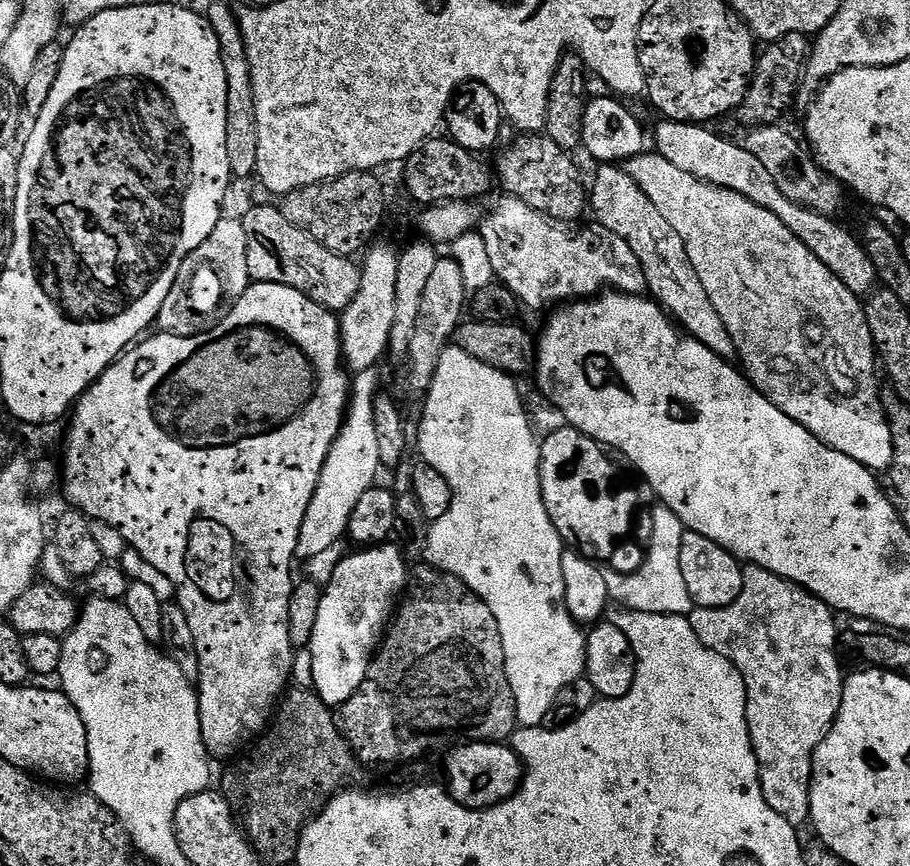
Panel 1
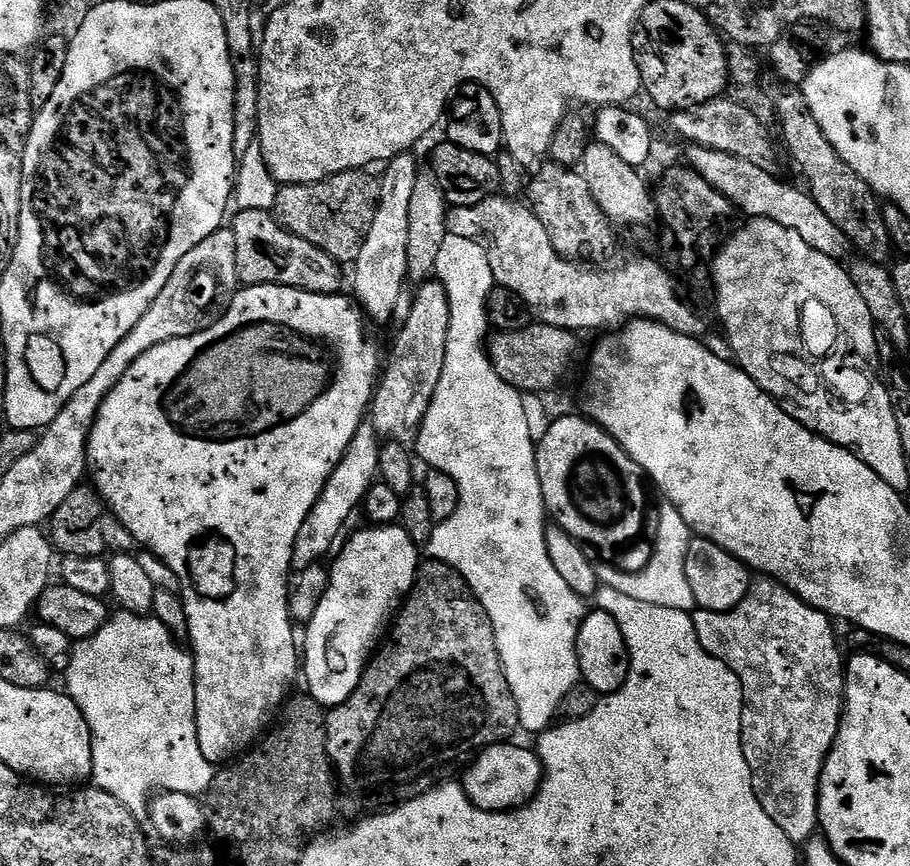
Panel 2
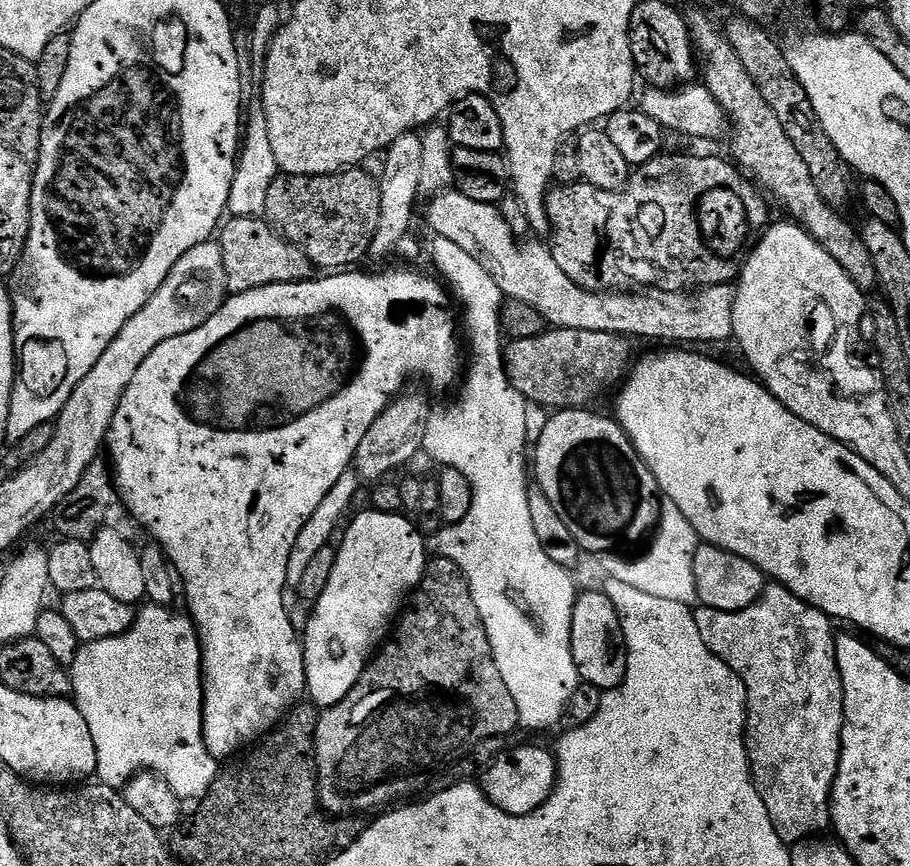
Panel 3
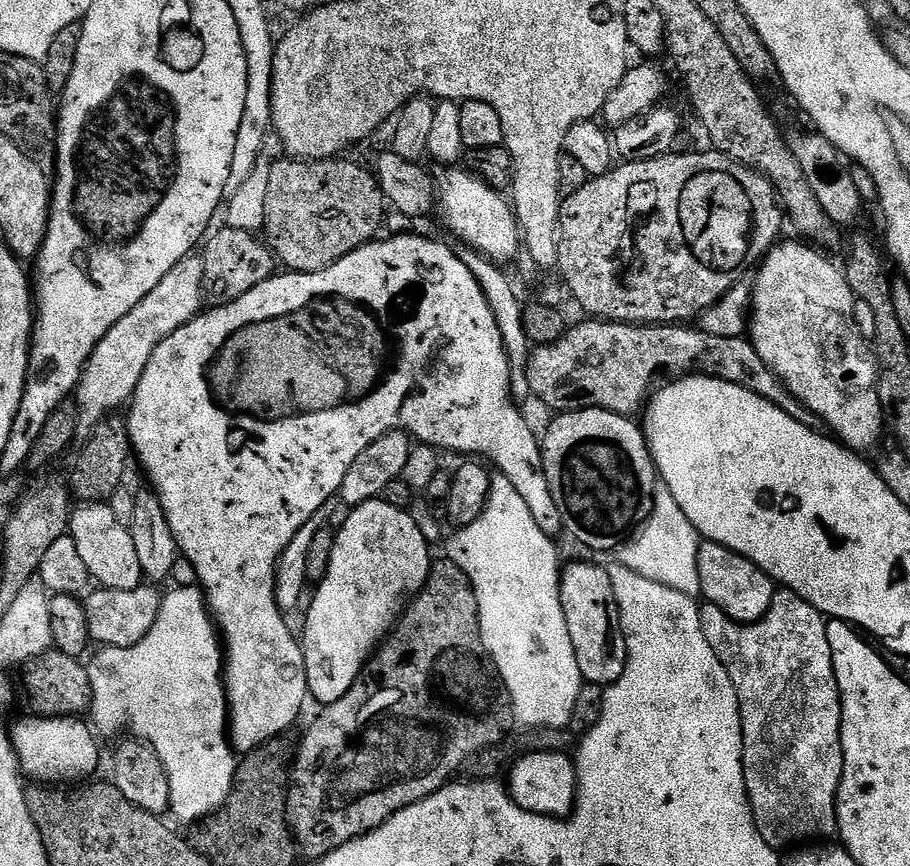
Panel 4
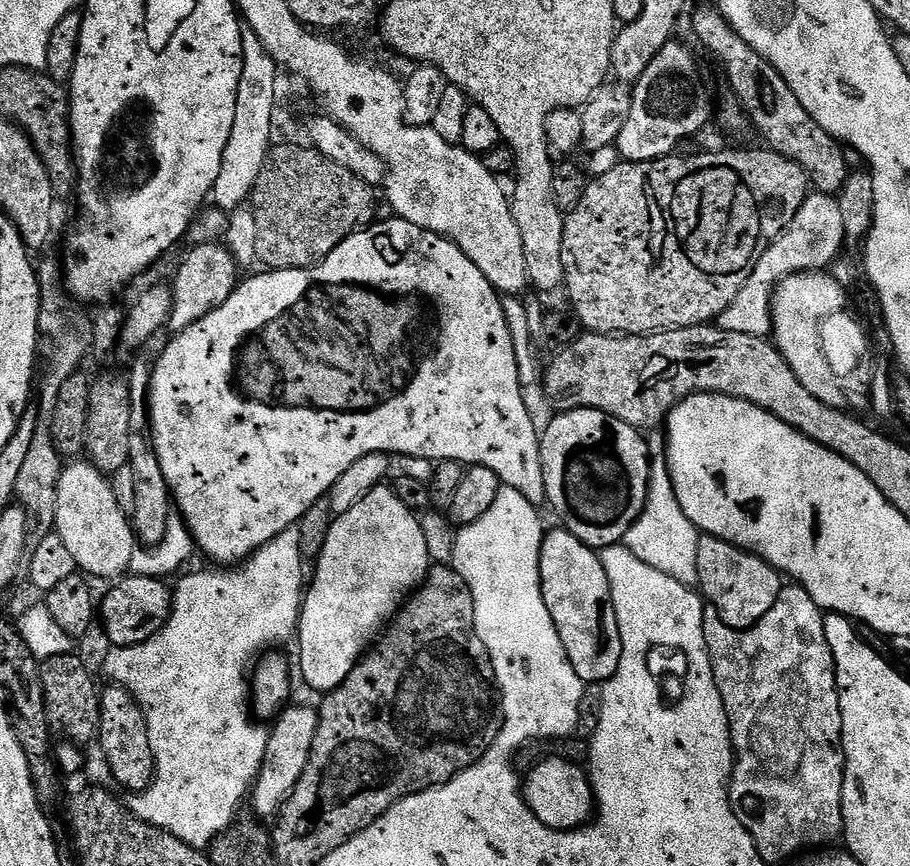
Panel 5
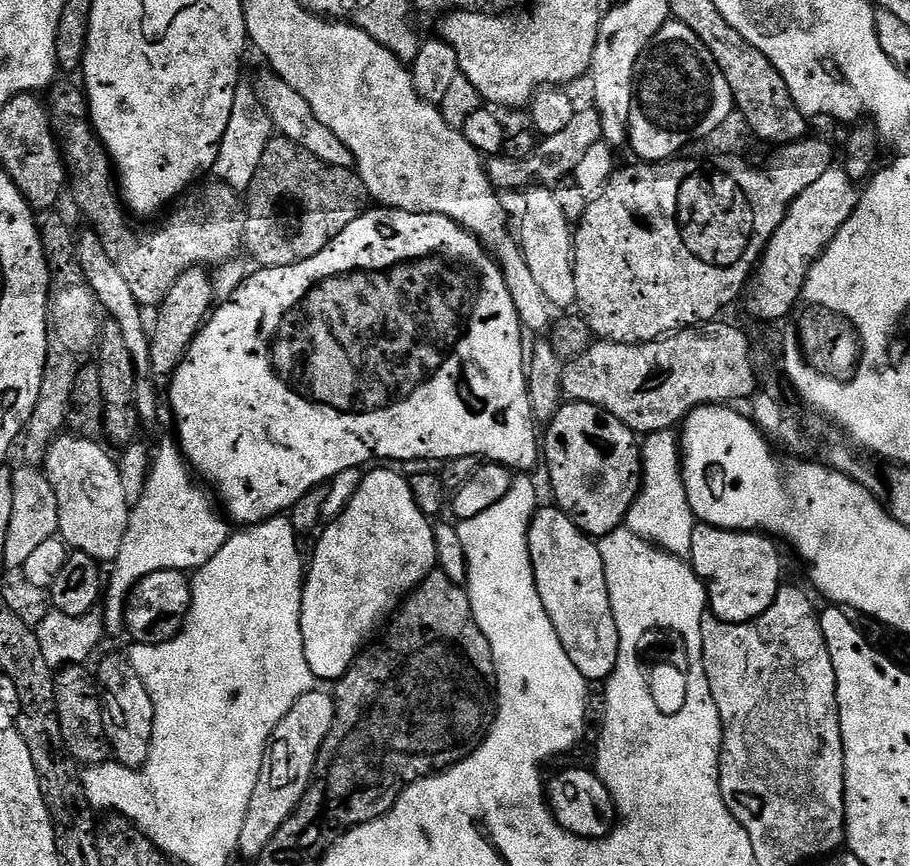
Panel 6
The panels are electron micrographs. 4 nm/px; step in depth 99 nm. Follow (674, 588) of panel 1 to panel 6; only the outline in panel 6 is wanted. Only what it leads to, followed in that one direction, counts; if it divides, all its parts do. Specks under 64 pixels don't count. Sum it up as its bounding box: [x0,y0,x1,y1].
[626,431,694,558]

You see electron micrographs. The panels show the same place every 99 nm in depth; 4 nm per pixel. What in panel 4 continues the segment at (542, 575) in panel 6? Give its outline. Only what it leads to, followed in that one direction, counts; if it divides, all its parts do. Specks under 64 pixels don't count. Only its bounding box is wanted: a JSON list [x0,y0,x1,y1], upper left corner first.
[560,560,628,686]

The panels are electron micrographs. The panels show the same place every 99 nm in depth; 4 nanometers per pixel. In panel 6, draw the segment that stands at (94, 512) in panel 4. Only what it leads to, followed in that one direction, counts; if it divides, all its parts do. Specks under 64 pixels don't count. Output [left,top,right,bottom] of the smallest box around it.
[42,434,130,562]

